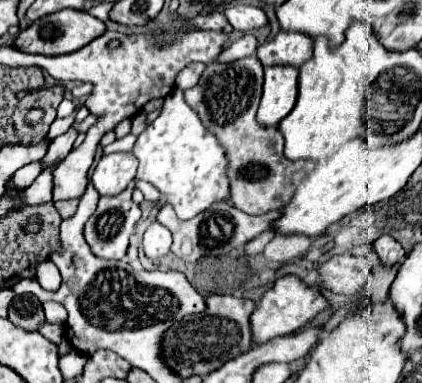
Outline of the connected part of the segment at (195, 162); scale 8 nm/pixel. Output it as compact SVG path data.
M174 89L174 93L164 99L162 113L138 135L132 153L138 157L136 177L152 183L162 193L164 201L174 207L180 221L196 217L210 209L214 201L226 201L230 195L226 149L204 129L198 115L186 105L180 89Z

